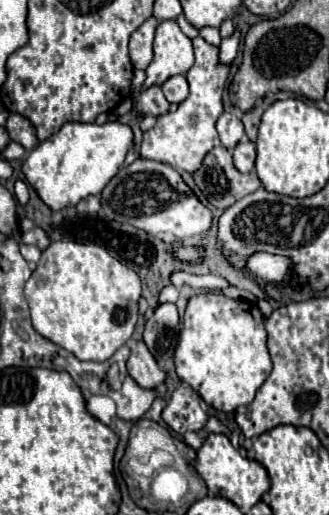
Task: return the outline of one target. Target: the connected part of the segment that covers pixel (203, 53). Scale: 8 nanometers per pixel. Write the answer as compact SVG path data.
M194 37L194 55L196 63L186 73L186 79L190 83L190 95L186 101L178 105L176 113L168 113L164 117L158 117L156 125L144 133L142 141L142 157L162 161L172 165L178 171L196 171L204 159L204 155L220 145L220 139L216 135L216 119L224 113L222 105L222 93L226 79L230 75L230 65L220 63L220 49L206 43L202 37Z

